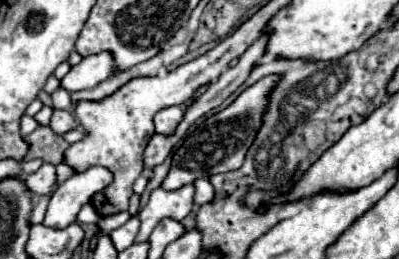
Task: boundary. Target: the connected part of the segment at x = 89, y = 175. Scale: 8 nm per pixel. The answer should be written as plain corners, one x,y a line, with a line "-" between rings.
89,168
71,176
53,190
43,224
47,228
67,228
75,222
81,206
87,204
93,194
101,192
101,188
109,186
109,180
113,180
113,176
105,168

